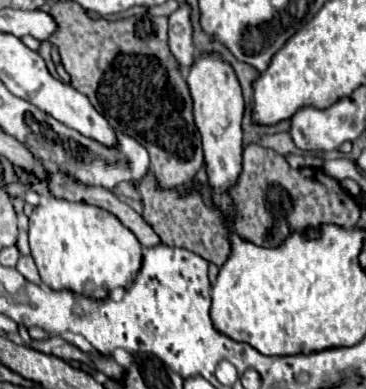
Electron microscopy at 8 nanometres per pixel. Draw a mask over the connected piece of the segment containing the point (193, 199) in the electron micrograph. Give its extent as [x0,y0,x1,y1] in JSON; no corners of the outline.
[137,172,229,266]

